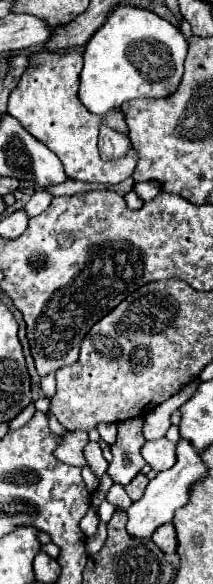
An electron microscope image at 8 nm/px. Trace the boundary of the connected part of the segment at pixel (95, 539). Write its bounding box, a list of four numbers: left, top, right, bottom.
[86,521,106,555]

